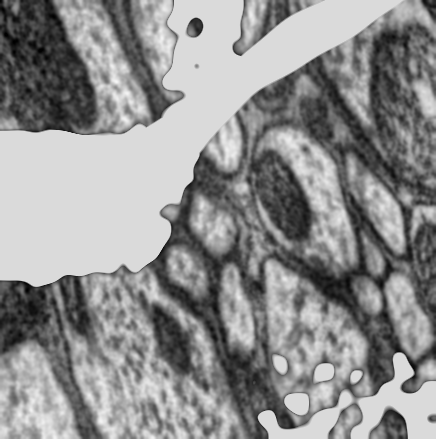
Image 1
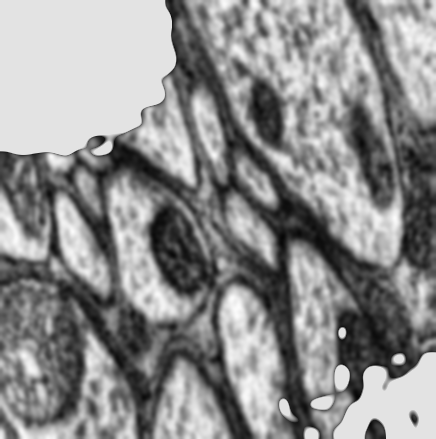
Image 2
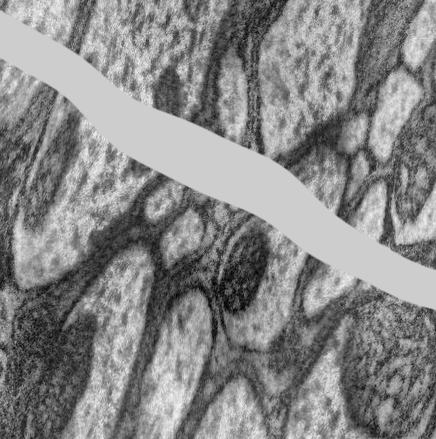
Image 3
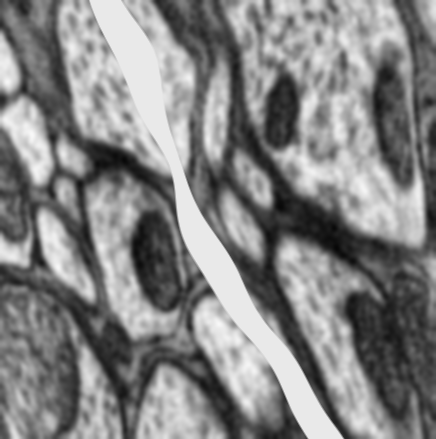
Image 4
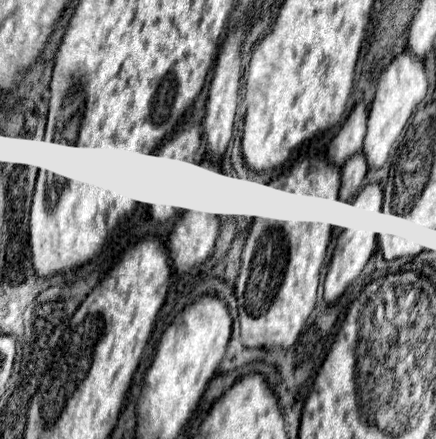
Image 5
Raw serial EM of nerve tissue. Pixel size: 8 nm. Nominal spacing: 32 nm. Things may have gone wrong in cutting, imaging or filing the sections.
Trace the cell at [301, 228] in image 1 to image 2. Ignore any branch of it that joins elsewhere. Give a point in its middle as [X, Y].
[160, 249]

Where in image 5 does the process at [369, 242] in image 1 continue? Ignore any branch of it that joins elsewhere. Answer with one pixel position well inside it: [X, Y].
[355, 169]

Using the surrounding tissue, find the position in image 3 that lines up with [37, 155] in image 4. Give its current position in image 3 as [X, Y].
[383, 127]

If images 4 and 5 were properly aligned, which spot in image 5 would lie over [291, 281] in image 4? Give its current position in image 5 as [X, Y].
[152, 292]

